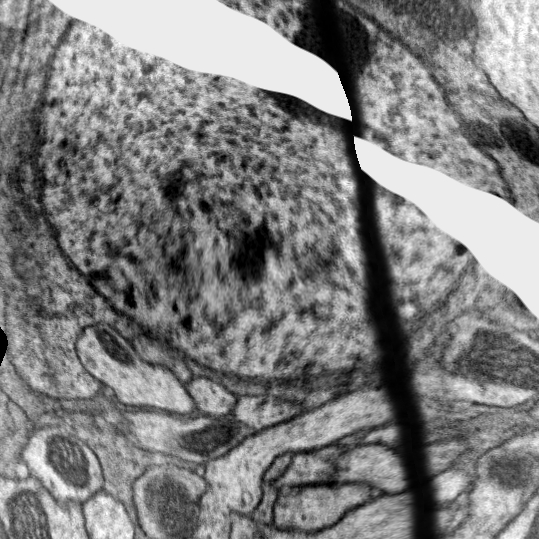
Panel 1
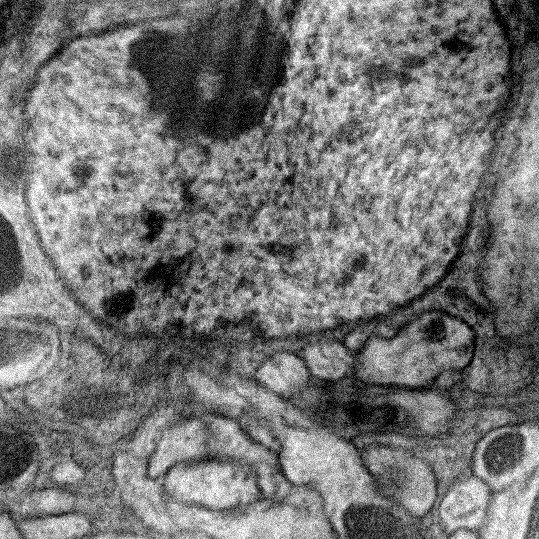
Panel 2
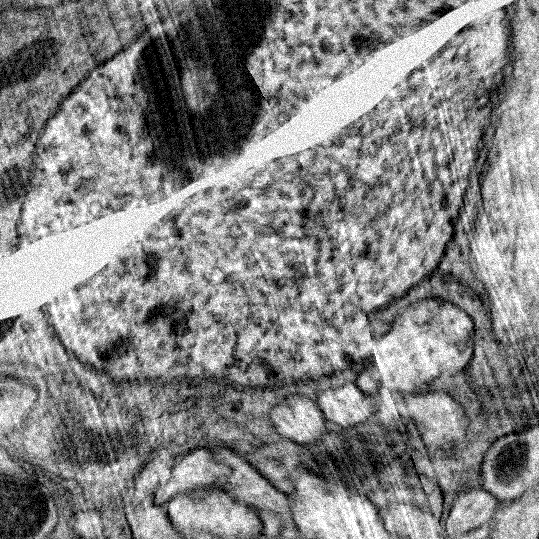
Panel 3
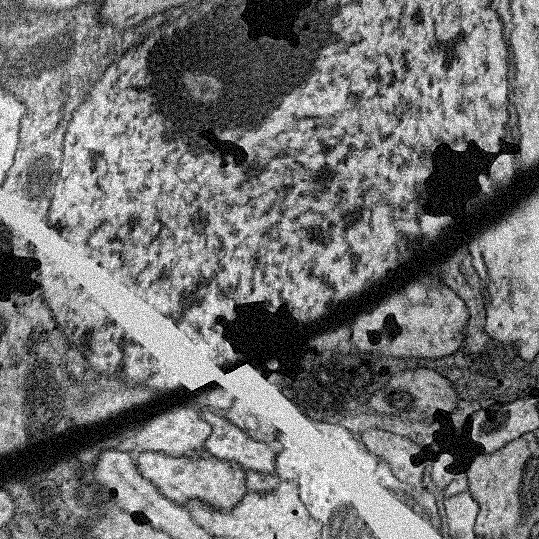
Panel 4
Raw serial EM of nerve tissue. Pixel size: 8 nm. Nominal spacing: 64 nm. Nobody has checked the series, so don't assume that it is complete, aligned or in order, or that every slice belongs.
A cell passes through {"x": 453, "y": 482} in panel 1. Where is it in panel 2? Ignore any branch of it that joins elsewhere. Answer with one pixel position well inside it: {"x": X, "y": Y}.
{"x": 72, "y": 472}

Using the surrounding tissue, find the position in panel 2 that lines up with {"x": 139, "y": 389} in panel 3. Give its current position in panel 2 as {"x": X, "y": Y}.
{"x": 139, "y": 348}

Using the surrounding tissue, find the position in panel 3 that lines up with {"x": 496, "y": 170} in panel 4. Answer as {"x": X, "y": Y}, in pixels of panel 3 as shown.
{"x": 466, "y": 118}

